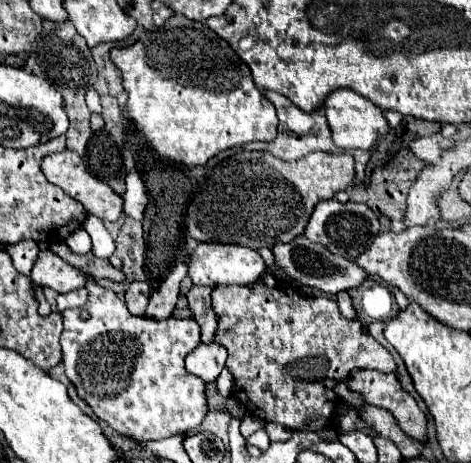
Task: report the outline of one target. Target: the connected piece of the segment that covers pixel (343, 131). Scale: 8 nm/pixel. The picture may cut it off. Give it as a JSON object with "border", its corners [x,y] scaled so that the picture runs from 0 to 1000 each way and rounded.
{"border":[[[713,192],[705,197],[688,222],[688,248],[705,283],[705,300],[726,322],[786,322],[798,309],[798,296],[811,296],[824,287],[824,261],[811,248],[811,235],[803,235],[790,218],[777,210],[752,201],[747,192]]]}

